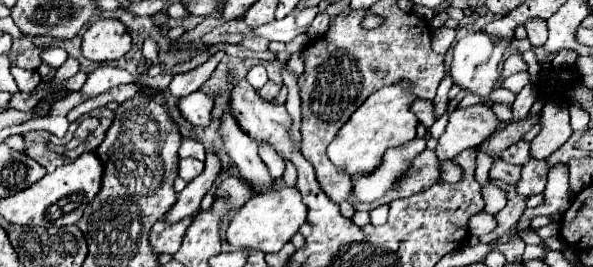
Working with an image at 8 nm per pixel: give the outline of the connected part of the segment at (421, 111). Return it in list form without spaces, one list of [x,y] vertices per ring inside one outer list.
[[[416,98],[412,102],[412,112],[416,112],[416,118],[426,126],[430,128],[434,124],[434,106],[430,100],[422,100],[422,98]]]

